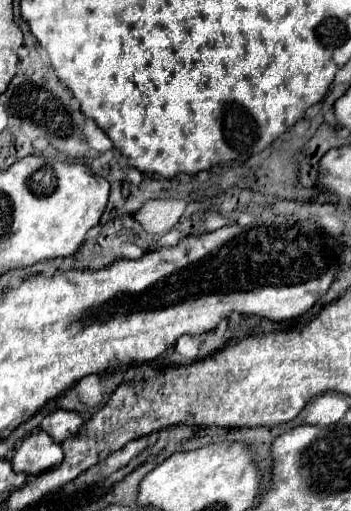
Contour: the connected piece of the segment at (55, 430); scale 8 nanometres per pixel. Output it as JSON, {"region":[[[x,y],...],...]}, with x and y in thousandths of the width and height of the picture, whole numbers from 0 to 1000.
{"region":[[[154,802],[114,826],[114,841],[125,841],[154,865],[177,865],[182,857],[205,853],[228,834],[239,818],[222,806],[194,802]]]}

